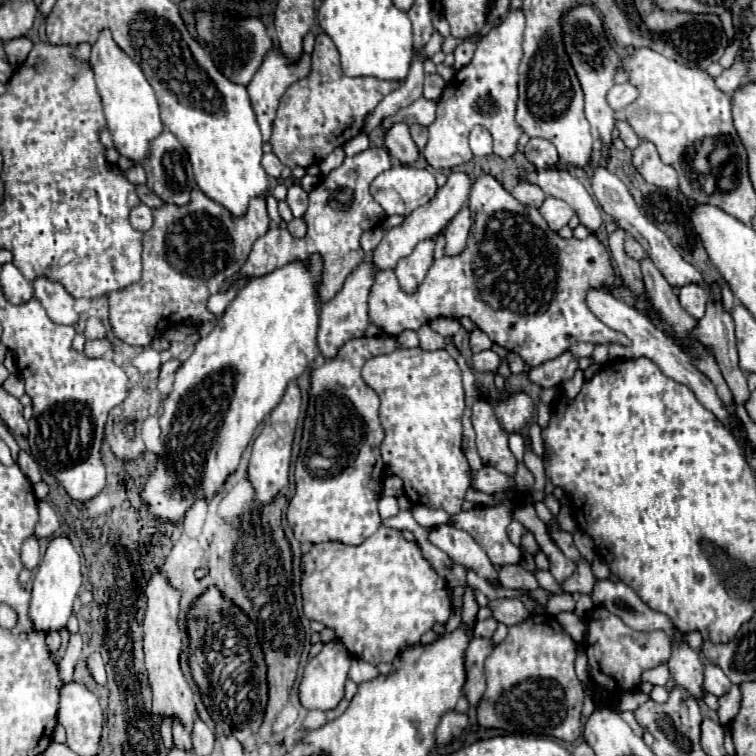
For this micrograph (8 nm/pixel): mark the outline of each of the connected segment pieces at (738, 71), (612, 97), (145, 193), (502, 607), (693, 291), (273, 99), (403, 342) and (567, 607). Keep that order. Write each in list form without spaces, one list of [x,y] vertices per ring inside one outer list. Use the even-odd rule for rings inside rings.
[[[744,50],[744,56],[746,56],[744,60],[736,60],[730,70],[724,70],[724,72],[716,78],[716,88],[722,90],[724,94],[732,94],[732,92],[740,86],[740,80],[744,78],[744,64],[746,64],[746,60],[752,58],[750,50]]]
[[[624,82],[624,84],[612,86],[610,92],[608,92],[608,96],[606,96],[606,100],[608,100],[608,104],[610,104],[610,108],[614,112],[622,112],[630,102],[636,100],[636,96],[638,96],[636,88],[632,88],[632,84]]]
[[[138,184],[138,186],[136,186],[136,194],[138,194],[138,198],[140,198],[146,206],[150,206],[150,208],[158,208],[158,206],[162,204],[162,200],[160,200],[152,190],[148,190],[146,184]]]
[[[474,592],[474,598],[478,602],[478,606],[490,606],[492,608],[492,618],[496,622],[502,622],[506,626],[514,626],[514,624],[520,624],[524,622],[530,612],[528,608],[524,606],[522,600],[518,598],[506,598],[506,600],[488,600],[482,592]]]
[[[686,284],[686,286],[680,288],[680,304],[692,318],[700,320],[700,316],[704,316],[706,302],[708,302],[706,286],[702,286],[702,284]]]
[[[274,48],[268,52],[268,56],[264,58],[258,74],[252,78],[252,82],[248,84],[248,96],[250,96],[250,102],[252,102],[252,108],[254,108],[254,114],[256,114],[256,122],[262,130],[262,136],[264,136],[264,142],[270,140],[270,134],[272,134],[272,120],[276,116],[276,110],[278,110],[278,104],[280,104],[280,98],[282,94],[286,92],[286,88],[290,84],[294,84],[296,80],[302,80],[310,74],[310,68],[312,68],[312,62],[310,62],[310,56],[308,54],[302,54],[302,58],[294,64],[290,64],[284,54]]]
[[[404,330],[402,334],[396,336],[396,342],[400,344],[400,348],[414,348],[418,346],[418,336],[412,330]]]
[[[554,594],[550,596],[548,604],[546,604],[546,612],[548,614],[560,614],[560,612],[572,612],[576,606],[572,594]]]

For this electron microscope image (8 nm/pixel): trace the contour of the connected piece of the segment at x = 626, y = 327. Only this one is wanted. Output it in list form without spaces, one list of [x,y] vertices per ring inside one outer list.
[[[592,290],[588,292],[588,306],[592,308],[592,312],[596,314],[596,318],[600,318],[604,324],[608,324],[610,328],[618,330],[618,332],[624,332],[630,340],[632,340],[632,346],[630,348],[624,348],[624,346],[614,346],[610,350],[610,358],[612,360],[630,360],[630,358],[640,358],[640,356],[646,356],[650,358],[652,362],[656,362],[660,366],[660,370],[670,376],[672,380],[676,382],[682,382],[686,384],[688,388],[692,388],[692,392],[696,394],[696,398],[710,410],[716,414],[716,418],[726,426],[726,428],[732,428],[732,416],[728,416],[728,412],[724,412],[724,404],[720,404],[720,398],[716,396],[716,388],[712,388],[712,382],[702,374],[702,372],[696,372],[696,368],[692,368],[692,362],[688,360],[688,356],[682,352],[682,348],[670,340],[662,330],[658,330],[654,326],[654,322],[644,316],[642,312],[634,310],[632,306],[628,306],[626,302],[614,298],[612,294],[606,294],[606,292],[600,292],[600,290]]]

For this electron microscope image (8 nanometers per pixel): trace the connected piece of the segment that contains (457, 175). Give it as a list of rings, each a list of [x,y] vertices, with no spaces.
[[[452,172],[452,174],[448,176],[446,186],[440,188],[440,190],[436,192],[436,196],[434,196],[428,204],[416,208],[412,214],[408,214],[408,216],[404,218],[404,222],[402,222],[400,226],[390,228],[390,230],[384,234],[384,238],[382,238],[380,244],[374,248],[374,254],[372,254],[372,264],[374,264],[374,268],[376,268],[376,270],[394,270],[396,264],[398,264],[398,260],[404,258],[404,256],[408,256],[408,254],[416,248],[418,242],[438,236],[438,234],[450,224],[450,220],[458,214],[458,210],[464,206],[464,202],[468,200],[470,186],[472,186],[472,182],[470,182],[470,178],[468,178],[466,174],[462,174],[462,172]]]

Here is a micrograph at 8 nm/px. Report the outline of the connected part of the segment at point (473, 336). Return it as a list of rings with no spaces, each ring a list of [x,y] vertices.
[[[474,328],[470,332],[470,348],[472,348],[472,352],[482,352],[482,350],[488,350],[490,346],[492,346],[492,340],[480,328]]]

